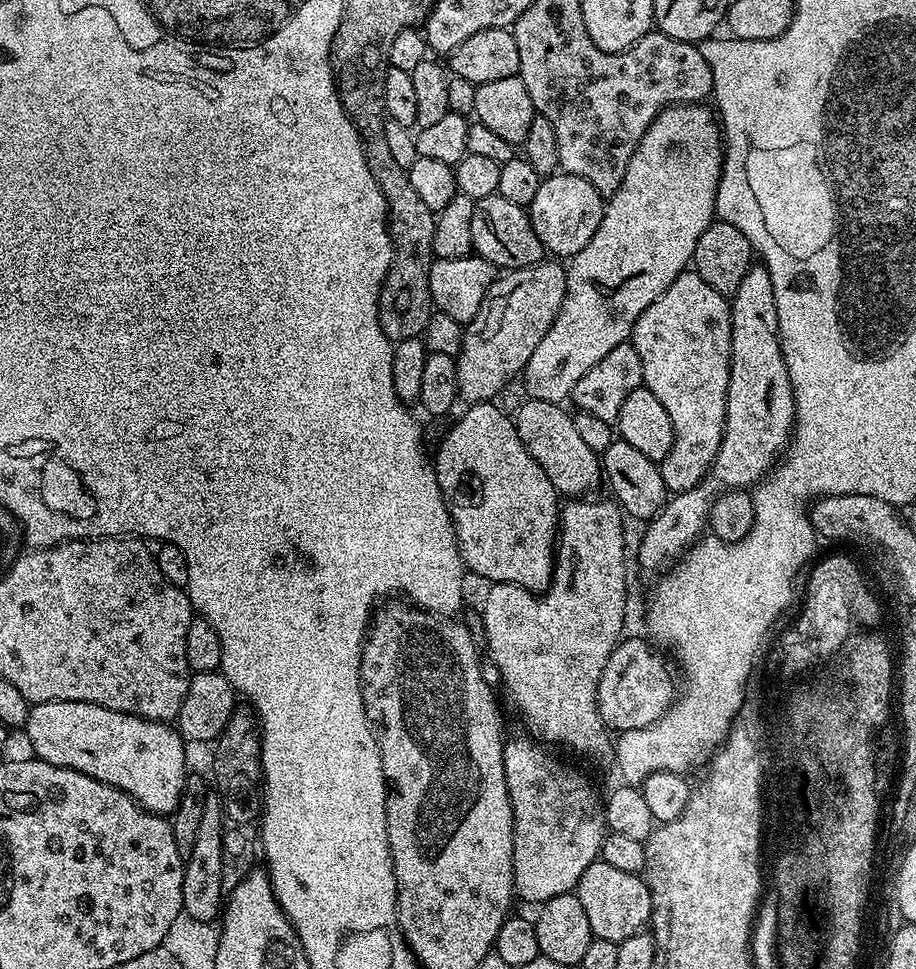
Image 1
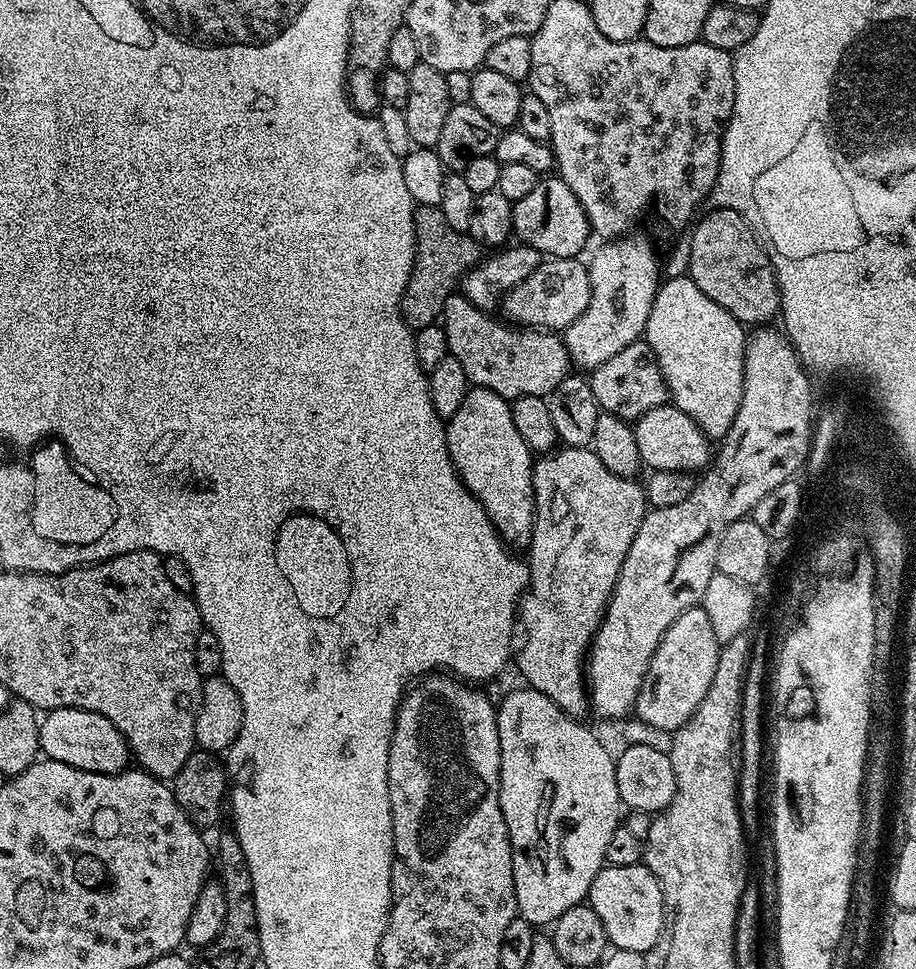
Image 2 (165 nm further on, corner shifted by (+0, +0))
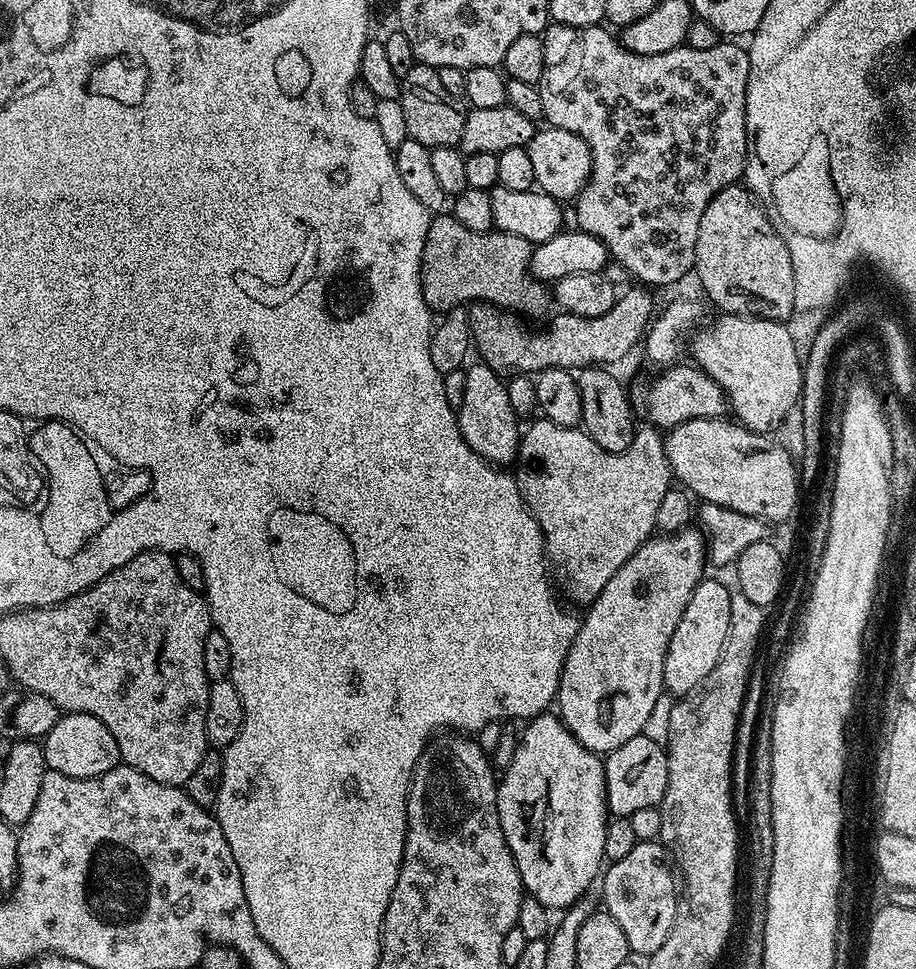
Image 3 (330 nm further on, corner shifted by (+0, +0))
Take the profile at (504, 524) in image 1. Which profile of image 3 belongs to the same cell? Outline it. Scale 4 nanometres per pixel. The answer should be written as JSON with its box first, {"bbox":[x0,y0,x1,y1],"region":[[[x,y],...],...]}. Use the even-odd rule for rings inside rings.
{"bbox":[458,362,522,466],"region":[[[482,362],[474,364],[466,371],[466,394],[462,394],[462,406],[458,410],[460,433],[470,446],[470,450],[477,452],[483,460],[497,466],[511,465],[516,459],[516,453],[520,451],[522,424],[516,415],[514,406],[510,406],[508,385],[494,370],[490,370],[490,366]]]}

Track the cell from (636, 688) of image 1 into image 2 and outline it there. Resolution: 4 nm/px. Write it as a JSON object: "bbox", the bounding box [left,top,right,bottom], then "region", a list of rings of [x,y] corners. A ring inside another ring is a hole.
{"bbox":[634,606,721,734],"region":[[[702,606],[686,610],[666,630],[662,642],[658,642],[658,650],[654,650],[654,658],[650,662],[648,672],[640,687],[634,709],[635,719],[640,719],[641,725],[657,728],[665,734],[671,734],[681,728],[685,722],[698,710],[702,698],[706,698],[706,690],[710,690],[710,682],[714,682],[714,670],[718,670],[718,654],[721,640],[714,634],[714,625],[710,622],[710,614]]]}

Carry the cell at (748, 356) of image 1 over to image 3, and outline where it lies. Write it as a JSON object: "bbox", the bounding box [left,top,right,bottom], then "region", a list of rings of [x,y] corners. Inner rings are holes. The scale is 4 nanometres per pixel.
{"bbox":[554,526,706,754],"region":[[[689,526],[680,529],[679,532],[653,535],[625,562],[622,570],[618,570],[614,574],[614,578],[610,578],[610,582],[606,582],[602,594],[598,594],[595,602],[587,605],[585,612],[588,613],[583,613],[580,629],[566,654],[566,662],[562,666],[560,685],[556,691],[554,704],[557,709],[560,707],[558,715],[564,721],[564,725],[567,726],[569,734],[591,752],[597,754],[613,752],[618,750],[618,746],[622,746],[622,742],[630,742],[630,738],[641,735],[645,731],[647,720],[650,718],[655,702],[666,692],[664,687],[664,663],[666,662],[666,650],[670,646],[670,638],[674,638],[674,629],[678,627],[678,618],[682,618],[682,610],[686,610],[686,602],[690,602],[694,590],[699,586],[700,581],[705,579],[704,564],[706,565],[706,541],[703,532],[695,527]]]}

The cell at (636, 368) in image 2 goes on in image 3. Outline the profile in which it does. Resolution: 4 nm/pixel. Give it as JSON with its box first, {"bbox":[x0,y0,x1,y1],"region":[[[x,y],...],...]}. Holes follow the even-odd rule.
{"bbox":[630,363,730,430],"region":[[[684,363],[665,367],[661,376],[648,381],[640,380],[630,388],[632,411],[639,419],[640,416],[644,419],[645,425],[667,430],[694,418],[719,420],[729,411],[730,405],[722,386],[718,386],[718,382],[714,382],[714,378],[707,376],[701,368]]]}

